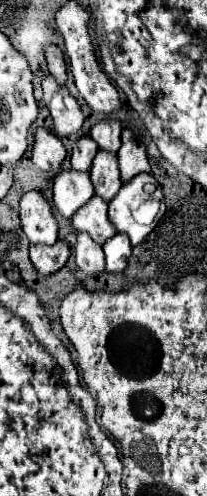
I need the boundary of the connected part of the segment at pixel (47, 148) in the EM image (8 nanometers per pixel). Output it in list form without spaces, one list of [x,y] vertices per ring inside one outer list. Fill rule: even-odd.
[[[37,127],[35,129],[35,143],[33,143],[33,153],[31,161],[39,171],[59,171],[61,163],[65,159],[65,145],[61,139],[51,133],[47,127]]]

